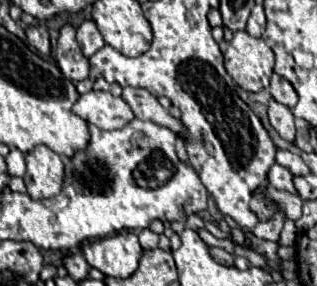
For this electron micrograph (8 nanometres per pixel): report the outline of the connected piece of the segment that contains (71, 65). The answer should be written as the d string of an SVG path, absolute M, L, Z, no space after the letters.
M65 24L59 30L55 60L61 68L61 72L71 78L73 82L85 80L89 76L89 60L83 56L77 40L75 40L75 28L71 24Z

